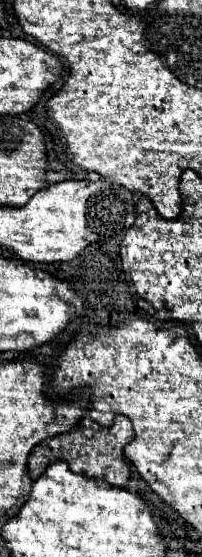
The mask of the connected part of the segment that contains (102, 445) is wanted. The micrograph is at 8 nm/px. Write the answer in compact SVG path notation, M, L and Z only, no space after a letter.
M115 416L113 424L109 428L101 428L101 430L93 430L93 428L85 428L85 426L77 426L71 432L59 434L55 438L49 438L45 442L41 442L39 446L35 446L35 450L29 454L29 476L33 480L37 480L45 468L49 464L53 464L59 456L61 460L65 460L69 464L69 468L75 474L83 474L87 478L101 478L105 482L109 482L111 486L119 486L125 488L127 480L129 480L129 466L123 458L123 446L127 442L131 442L135 436L133 432L133 424L127 416Z

